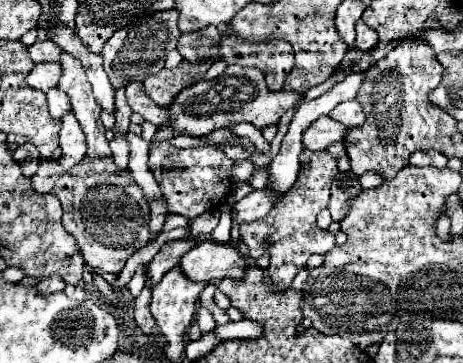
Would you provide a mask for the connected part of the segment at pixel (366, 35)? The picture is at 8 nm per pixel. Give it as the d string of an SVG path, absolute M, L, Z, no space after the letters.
M364 21L356 23L356 47L360 51L370 51L378 43L378 35L374 29L370 29Z

